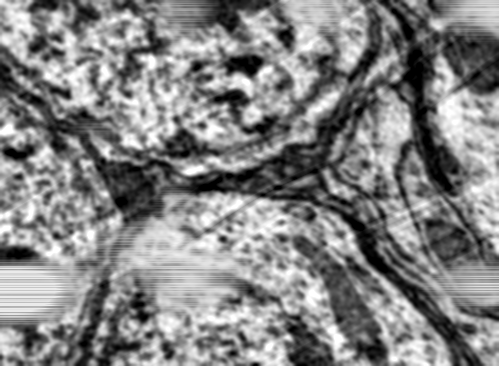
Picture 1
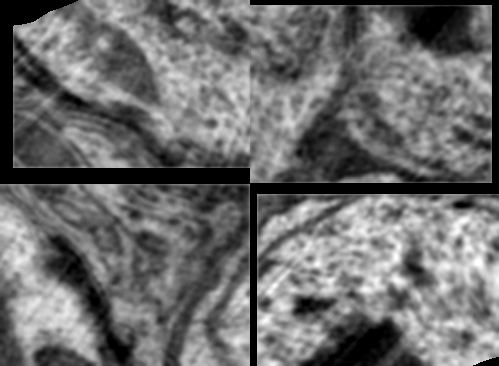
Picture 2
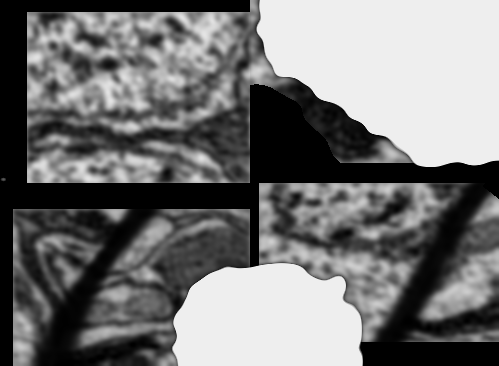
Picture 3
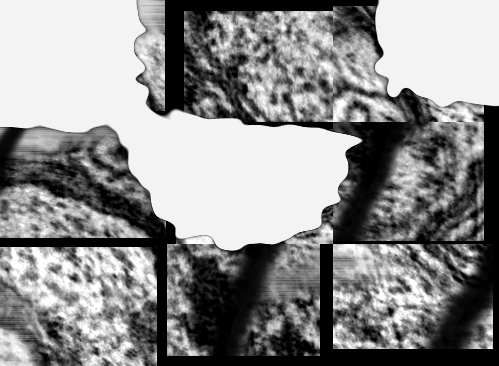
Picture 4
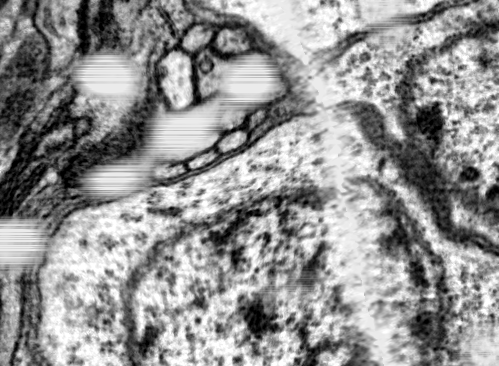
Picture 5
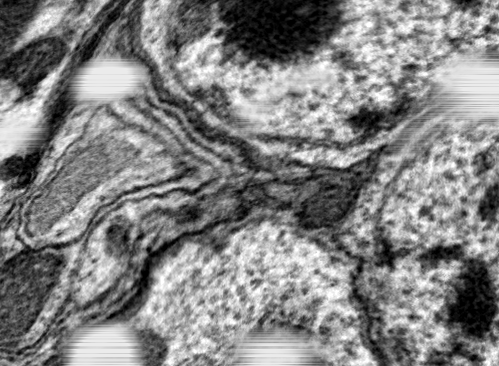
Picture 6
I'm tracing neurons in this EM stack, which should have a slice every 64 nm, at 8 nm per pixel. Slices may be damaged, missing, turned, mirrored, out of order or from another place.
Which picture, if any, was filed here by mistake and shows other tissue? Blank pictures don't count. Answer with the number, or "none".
5

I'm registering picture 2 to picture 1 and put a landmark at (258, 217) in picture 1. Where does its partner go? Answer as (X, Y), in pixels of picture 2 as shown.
(240, 142)

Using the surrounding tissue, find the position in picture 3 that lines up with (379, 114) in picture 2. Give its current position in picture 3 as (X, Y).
(190, 82)

